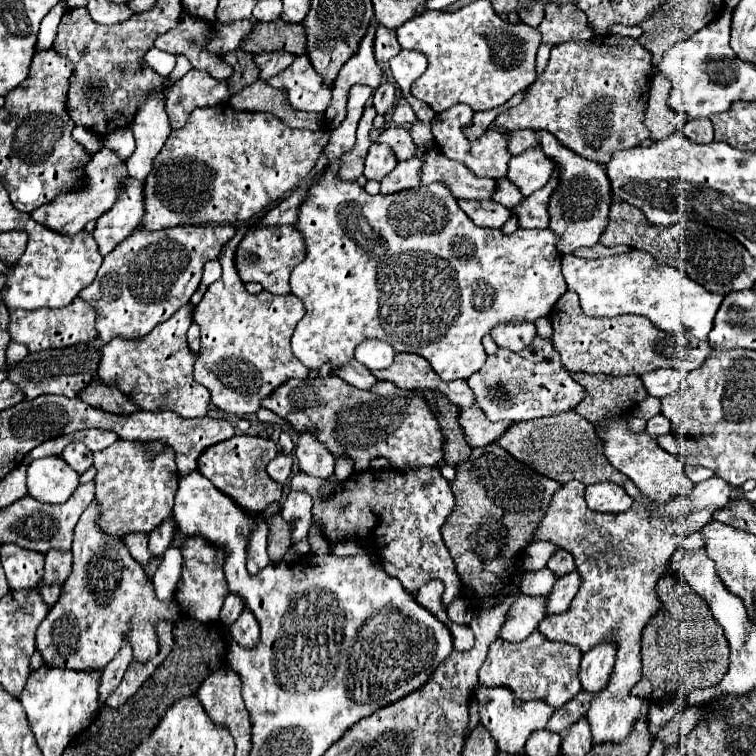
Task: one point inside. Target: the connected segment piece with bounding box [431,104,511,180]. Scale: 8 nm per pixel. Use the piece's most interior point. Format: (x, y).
(488, 156)

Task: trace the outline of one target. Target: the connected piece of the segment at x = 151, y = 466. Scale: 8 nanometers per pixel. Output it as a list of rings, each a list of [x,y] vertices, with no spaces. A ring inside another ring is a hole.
[[[117,440],[109,448],[93,454],[93,466],[97,468],[95,500],[101,508],[99,526],[107,534],[125,538],[129,532],[151,532],[173,516],[173,498],[177,492],[177,466],[173,450],[165,446],[161,454],[145,454],[137,442]]]

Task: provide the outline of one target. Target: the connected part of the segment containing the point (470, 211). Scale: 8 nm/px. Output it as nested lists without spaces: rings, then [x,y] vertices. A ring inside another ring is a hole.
[[[457,200],[457,204],[477,226],[483,226],[483,228],[501,228],[511,216],[511,212],[505,206],[493,200],[485,200],[485,202]]]

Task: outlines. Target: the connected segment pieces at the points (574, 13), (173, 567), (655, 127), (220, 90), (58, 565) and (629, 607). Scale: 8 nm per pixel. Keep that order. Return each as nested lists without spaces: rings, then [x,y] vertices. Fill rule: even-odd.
[[[549,4],[545,10],[543,22],[537,26],[543,34],[543,42],[557,46],[569,40],[589,40],[595,34],[591,32],[587,18],[575,4]]]
[[[169,546],[169,550],[165,550],[163,554],[163,562],[157,568],[155,576],[153,576],[153,588],[155,588],[155,596],[161,600],[167,600],[173,596],[175,586],[179,582],[179,574],[181,574],[181,550],[179,546]]]
[[[653,76],[649,102],[645,110],[645,126],[649,130],[649,140],[657,142],[667,138],[669,134],[681,130],[685,126],[685,116],[673,114],[667,108],[667,96],[669,96],[669,82],[663,76]]]
[[[189,70],[179,82],[167,88],[165,110],[171,126],[177,130],[185,126],[189,114],[201,106],[217,106],[231,98],[227,82],[215,80],[205,72]]]
[[[49,550],[45,554],[45,576],[41,584],[63,584],[71,574],[71,552]]]
[[[577,480],[561,484],[561,490],[557,490],[557,494],[551,498],[551,504],[549,504],[545,516],[541,518],[541,522],[535,530],[535,536],[531,540],[531,542],[537,542],[537,540],[539,542],[553,542],[557,548],[567,550],[575,558],[577,572],[581,576],[579,592],[575,594],[569,610],[561,612],[561,614],[547,616],[543,620],[543,624],[539,626],[539,632],[551,642],[567,642],[567,644],[577,646],[581,652],[589,652],[593,646],[597,646],[601,642],[615,642],[617,644],[613,678],[611,678],[609,686],[601,692],[601,696],[593,696],[591,708],[587,712],[587,720],[589,720],[595,744],[621,742],[627,738],[635,720],[639,716],[647,716],[647,710],[649,710],[649,704],[645,704],[637,696],[629,696],[629,692],[641,678],[641,634],[643,634],[643,628],[653,618],[653,614],[657,614],[663,608],[661,600],[655,592],[657,580],[661,576],[669,574],[669,560],[671,560],[673,552],[681,546],[681,542],[689,534],[703,528],[711,520],[711,516],[717,508],[715,506],[697,508],[685,516],[677,516],[675,520],[671,520],[665,516],[651,514],[649,508],[641,506],[639,502],[633,502],[633,506],[621,514],[595,514],[585,504],[585,489],[586,486]]]

